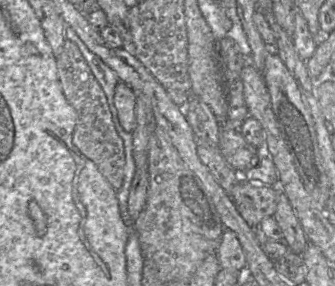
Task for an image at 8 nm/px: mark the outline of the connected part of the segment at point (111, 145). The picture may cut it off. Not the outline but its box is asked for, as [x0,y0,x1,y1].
[57,39,126,191]

